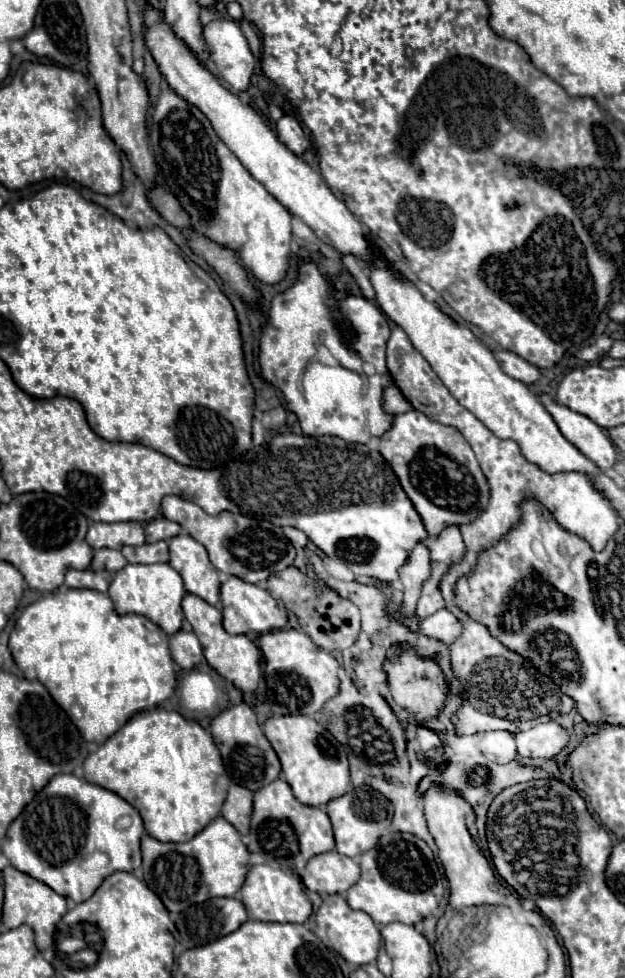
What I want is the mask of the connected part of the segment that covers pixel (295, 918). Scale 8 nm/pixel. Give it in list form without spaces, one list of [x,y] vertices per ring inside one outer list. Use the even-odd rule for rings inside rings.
[[[259,864],[259,866],[251,866],[243,888],[239,890],[237,896],[245,908],[251,920],[263,920],[263,922],[307,922],[307,918],[311,916],[311,900],[307,898],[305,890],[303,890],[303,882],[293,876],[283,872],[281,868],[273,868],[267,864]]]

